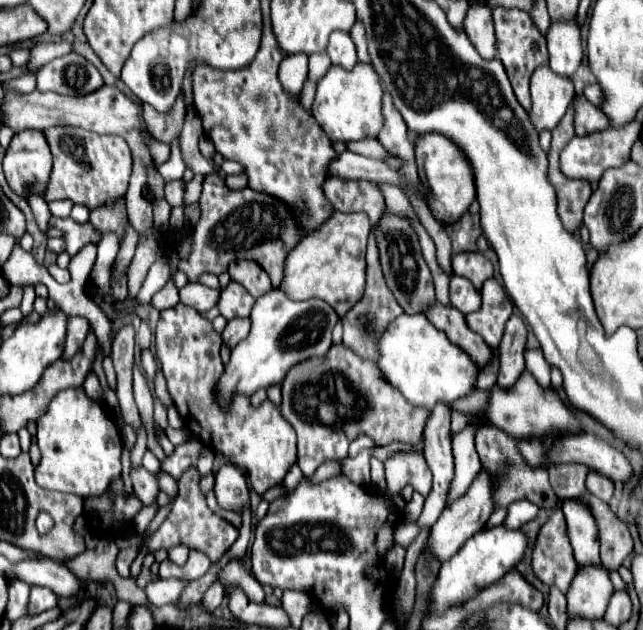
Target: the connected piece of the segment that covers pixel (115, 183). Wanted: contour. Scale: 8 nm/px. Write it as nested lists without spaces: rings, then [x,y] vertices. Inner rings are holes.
[[[56,126],[42,130],[52,156],[54,168],[46,188],[46,202],[68,198],[74,204],[86,204],[90,210],[100,206],[108,198],[124,196],[132,174],[132,156],[128,144],[120,136],[100,136],[88,130]]]

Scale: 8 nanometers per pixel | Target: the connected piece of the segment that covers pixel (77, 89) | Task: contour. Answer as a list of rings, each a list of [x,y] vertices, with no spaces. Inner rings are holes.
[[[72,52],[54,58],[38,72],[38,90],[56,94],[88,94],[102,86],[102,76],[98,70],[80,54]]]

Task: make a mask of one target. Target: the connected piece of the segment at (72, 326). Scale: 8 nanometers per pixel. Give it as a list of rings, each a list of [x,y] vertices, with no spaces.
[[[68,318],[68,334],[66,334],[66,344],[64,344],[64,354],[62,354],[62,360],[70,360],[78,350],[80,346],[84,344],[86,340],[86,334],[88,334],[88,320],[86,318]]]

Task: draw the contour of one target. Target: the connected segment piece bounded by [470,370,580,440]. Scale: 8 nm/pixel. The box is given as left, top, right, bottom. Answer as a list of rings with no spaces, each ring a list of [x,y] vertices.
[[[524,370],[524,374],[520,376],[520,382],[516,382],[514,388],[510,390],[502,390],[498,386],[492,388],[484,414],[470,416],[470,426],[480,426],[480,424],[496,426],[516,440],[530,438],[530,436],[544,436],[546,432],[556,430],[556,428],[558,430],[580,430],[580,422],[570,412],[570,408],[562,404],[558,394],[552,388],[548,390],[540,388],[528,370]]]

